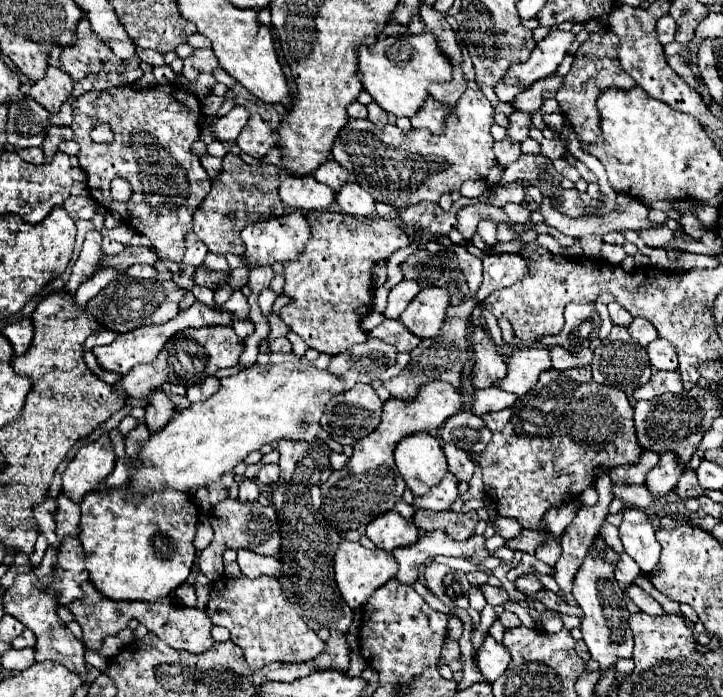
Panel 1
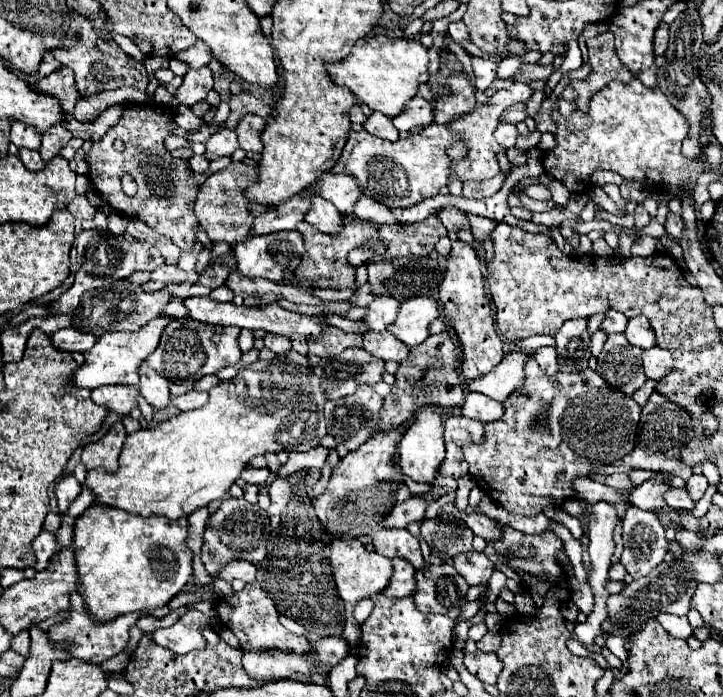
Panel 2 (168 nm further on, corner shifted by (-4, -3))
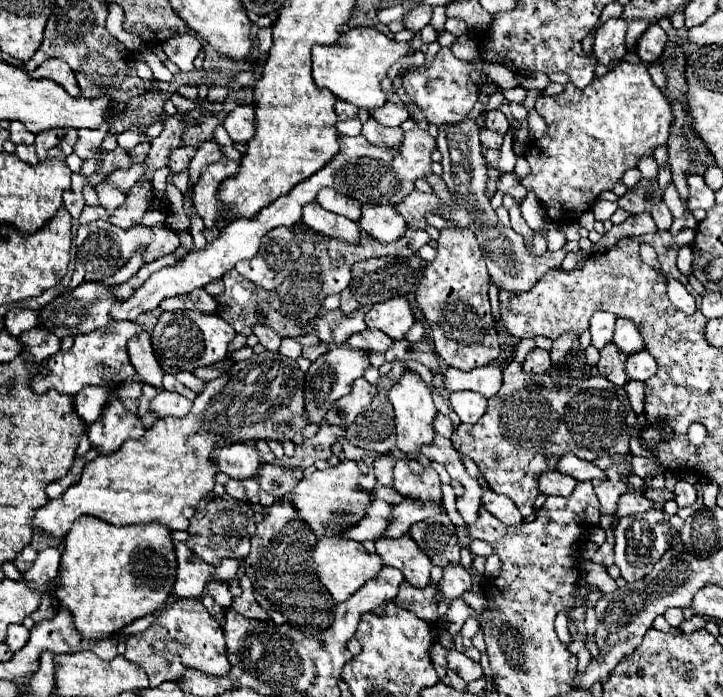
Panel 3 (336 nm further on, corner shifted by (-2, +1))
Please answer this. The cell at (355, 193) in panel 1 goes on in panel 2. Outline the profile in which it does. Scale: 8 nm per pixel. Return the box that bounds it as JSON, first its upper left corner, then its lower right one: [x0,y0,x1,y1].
[354,195,398,227]

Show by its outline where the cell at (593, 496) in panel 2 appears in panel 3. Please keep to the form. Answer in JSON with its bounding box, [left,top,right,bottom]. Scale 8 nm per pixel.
[540,471,578,495]

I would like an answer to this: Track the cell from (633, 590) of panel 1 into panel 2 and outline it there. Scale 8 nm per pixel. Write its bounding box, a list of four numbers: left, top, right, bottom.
[656,613,692,639]

